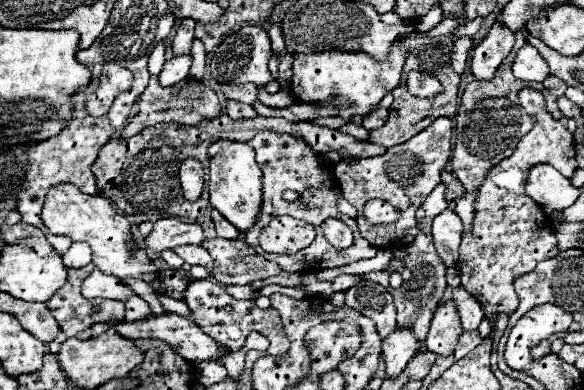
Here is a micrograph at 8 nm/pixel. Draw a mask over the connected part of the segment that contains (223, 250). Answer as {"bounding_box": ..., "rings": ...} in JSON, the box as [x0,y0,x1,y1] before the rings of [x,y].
{"bounding_box":[202,239,282,285],"rings":[[[204,239],[202,245],[214,257],[212,277],[222,285],[248,285],[252,279],[274,277],[282,271],[280,265],[254,253],[244,239]]]}

